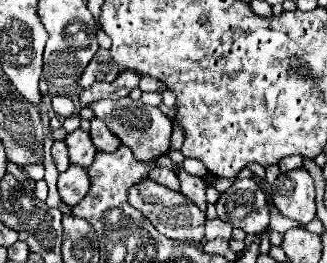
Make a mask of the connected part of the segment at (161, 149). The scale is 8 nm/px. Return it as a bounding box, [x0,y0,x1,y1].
[91,97,171,161]

